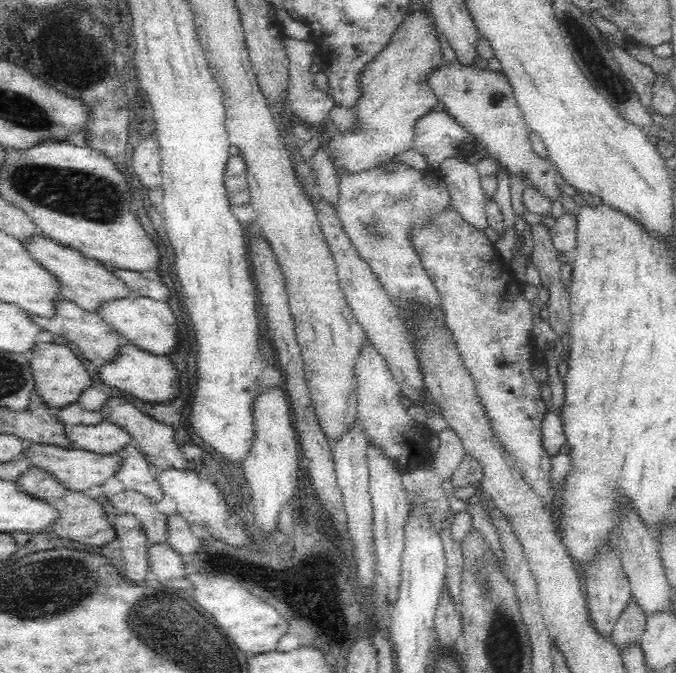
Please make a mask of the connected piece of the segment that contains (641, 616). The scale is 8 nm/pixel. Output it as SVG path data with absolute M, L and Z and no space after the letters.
M630 597L624 610L617 616L611 632L611 640L621 650L640 640L647 625L646 611L636 603L634 597Z

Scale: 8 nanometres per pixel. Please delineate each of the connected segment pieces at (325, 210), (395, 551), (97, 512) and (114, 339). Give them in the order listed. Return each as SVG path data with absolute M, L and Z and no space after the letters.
M324 198L315 204L315 211L319 220L319 225L323 230L325 241L333 254L333 260L337 267L337 277L341 290L350 306L351 312L360 323L367 335L370 343L384 355L384 361L391 371L395 382L401 386L403 394L411 400L411 404L423 406L421 392L427 391L424 383L423 370L421 369L419 358L416 357L414 345L406 333L403 318L395 303L389 298L382 282L378 280L376 274L370 269L368 262L365 262L358 255L356 248L342 227L342 221L338 216L337 207L332 206Z
M370 443L367 446L367 465L369 468L369 495L373 508L373 536L375 542L377 574L387 581L386 601L390 606L398 598L401 571L401 554L404 548L404 524L408 520L408 494L404 488L398 465L386 455L382 447Z
M31 466L18 477L15 483L24 493L51 504L60 511L60 518L54 526L50 526L50 531L56 532L63 540L68 538L84 546L104 547L107 542L117 538L115 527L111 525L111 517L106 515L102 504L83 492L64 487L52 473L37 466Z
M64 299L55 301L55 310L56 314L52 318L30 315L30 319L34 323L38 323L38 326L42 327L42 329L52 332L58 340L69 340L76 344L85 358L92 361L96 367L104 366L106 362L116 358L118 350L122 346L129 344L128 339L120 335L116 329L110 327L104 319L98 316L98 313L87 312L78 307L74 302Z

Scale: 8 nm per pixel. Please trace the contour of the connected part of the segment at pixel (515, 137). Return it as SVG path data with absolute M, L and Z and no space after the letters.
M454 59L449 65L440 66L428 74L428 83L434 89L434 95L440 99L439 109L445 110L460 126L472 133L485 146L489 156L508 174L522 173L528 186L538 187L542 195L546 195L552 202L561 200L562 192L556 183L560 177L559 172L546 158L533 151L528 138L530 130L503 71L462 66Z

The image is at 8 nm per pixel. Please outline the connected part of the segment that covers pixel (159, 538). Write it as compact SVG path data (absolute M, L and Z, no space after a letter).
M128 490L107 496L106 499L118 510L138 518L148 542L153 544L166 543L168 540L168 515L160 512L154 501L146 495Z

